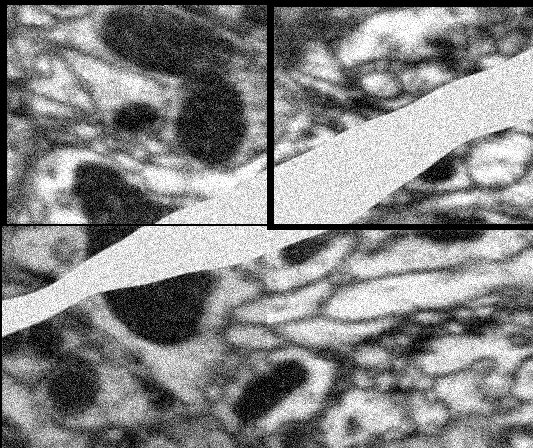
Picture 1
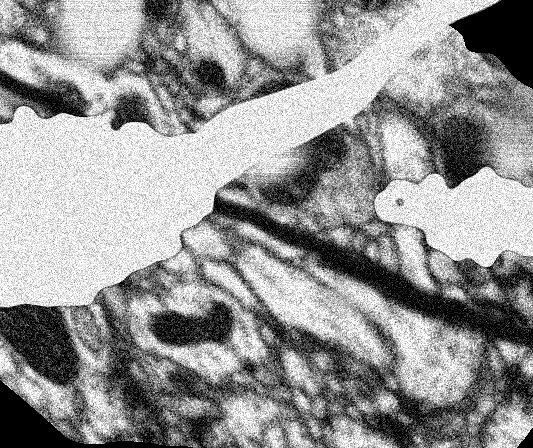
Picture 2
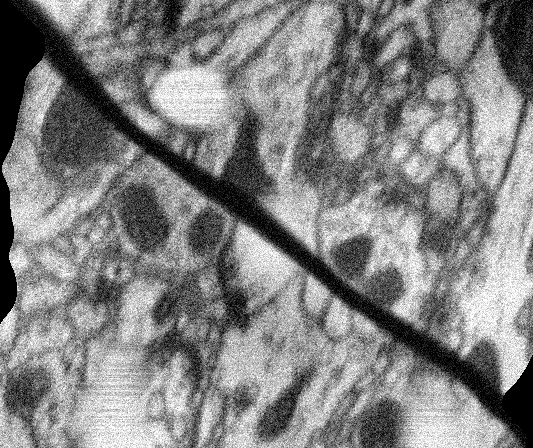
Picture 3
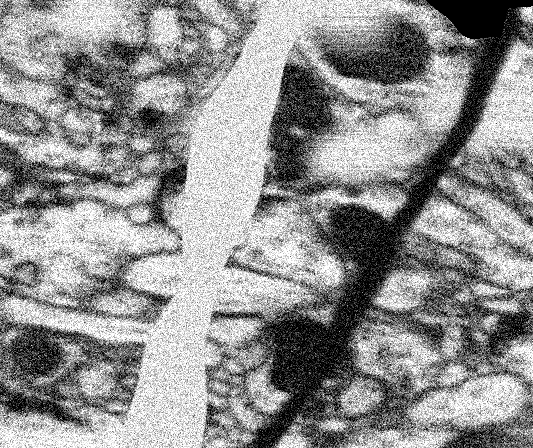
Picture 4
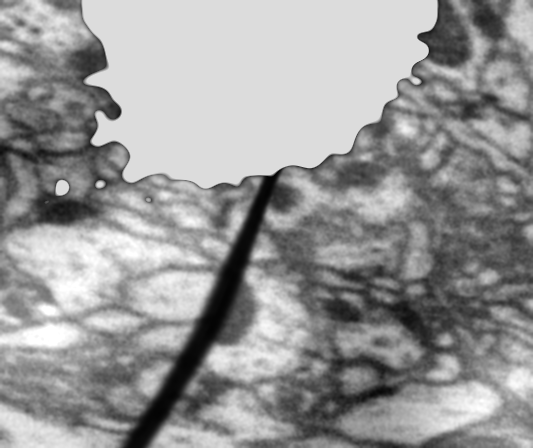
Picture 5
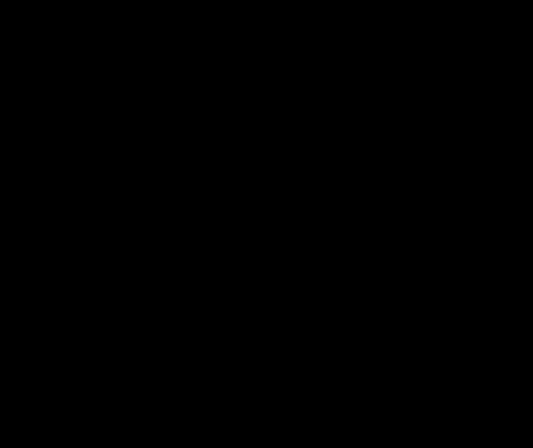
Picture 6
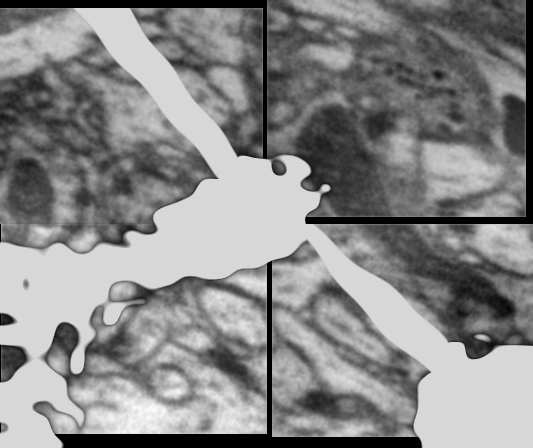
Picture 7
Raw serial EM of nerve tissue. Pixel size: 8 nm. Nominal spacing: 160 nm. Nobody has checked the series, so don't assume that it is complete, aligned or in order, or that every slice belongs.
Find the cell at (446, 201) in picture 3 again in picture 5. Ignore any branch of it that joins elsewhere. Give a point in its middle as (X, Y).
(353, 381)

